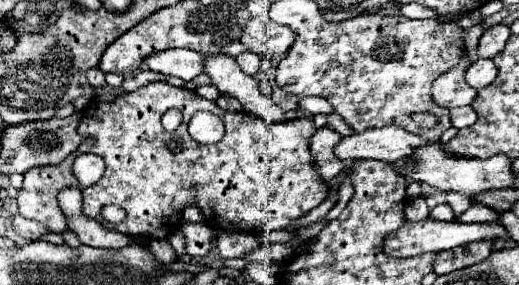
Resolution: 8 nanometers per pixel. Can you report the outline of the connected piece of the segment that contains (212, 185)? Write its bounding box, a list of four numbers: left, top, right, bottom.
[18,82,328,240]

